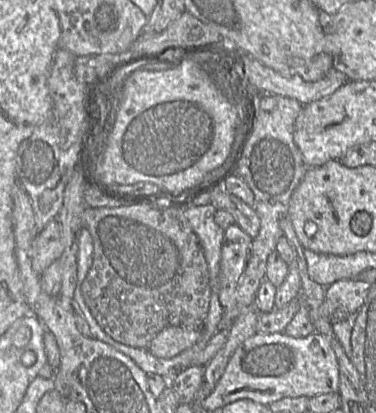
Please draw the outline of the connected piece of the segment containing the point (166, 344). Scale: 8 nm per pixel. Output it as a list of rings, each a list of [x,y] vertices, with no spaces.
[[[169,326],[153,338],[147,349],[157,358],[172,358],[192,347],[200,338],[201,332],[202,328]]]

